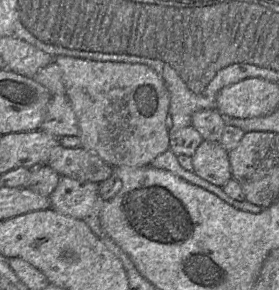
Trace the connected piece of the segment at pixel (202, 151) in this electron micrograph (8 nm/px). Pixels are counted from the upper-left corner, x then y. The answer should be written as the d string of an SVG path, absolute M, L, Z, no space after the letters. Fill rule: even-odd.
M203 140L191 158L192 171L214 185L222 187L232 178L229 151L220 142Z

